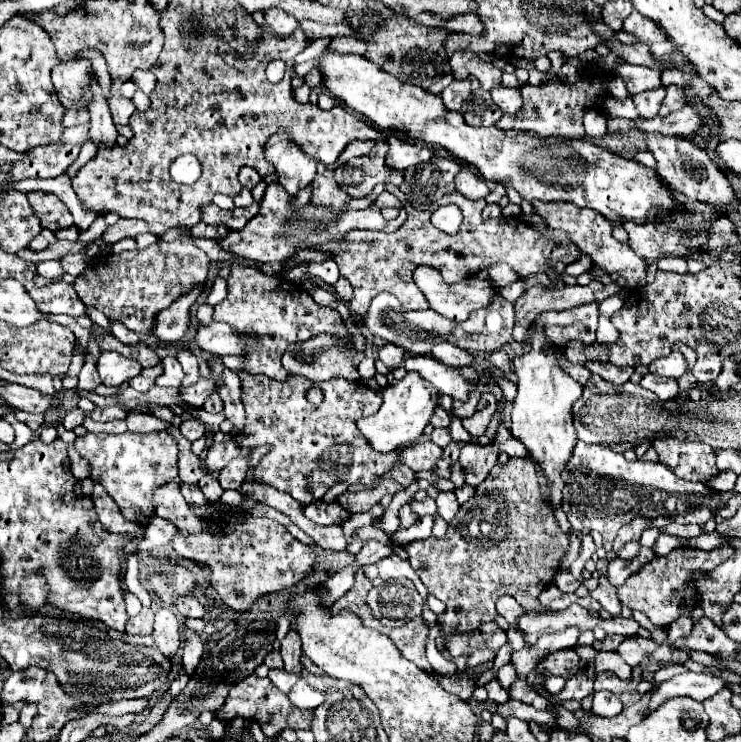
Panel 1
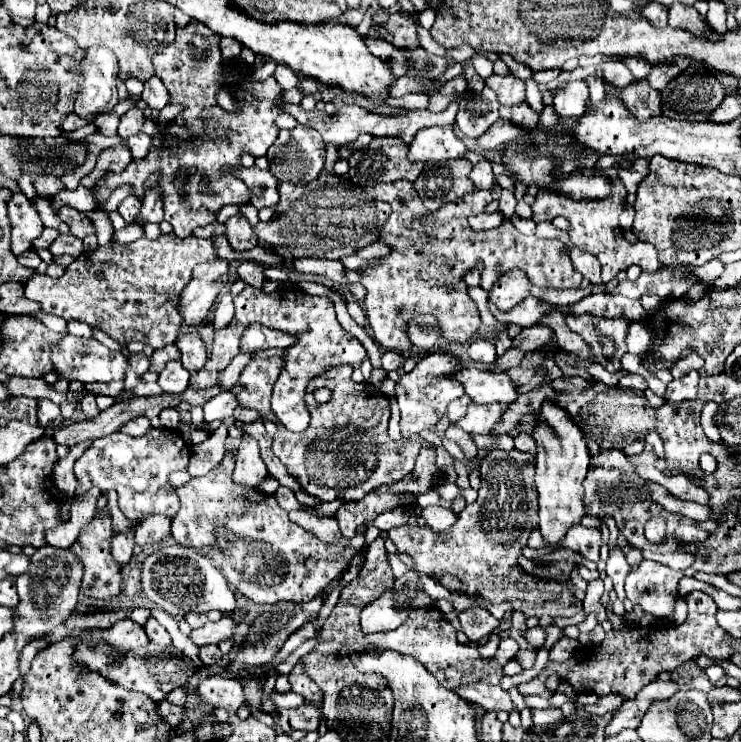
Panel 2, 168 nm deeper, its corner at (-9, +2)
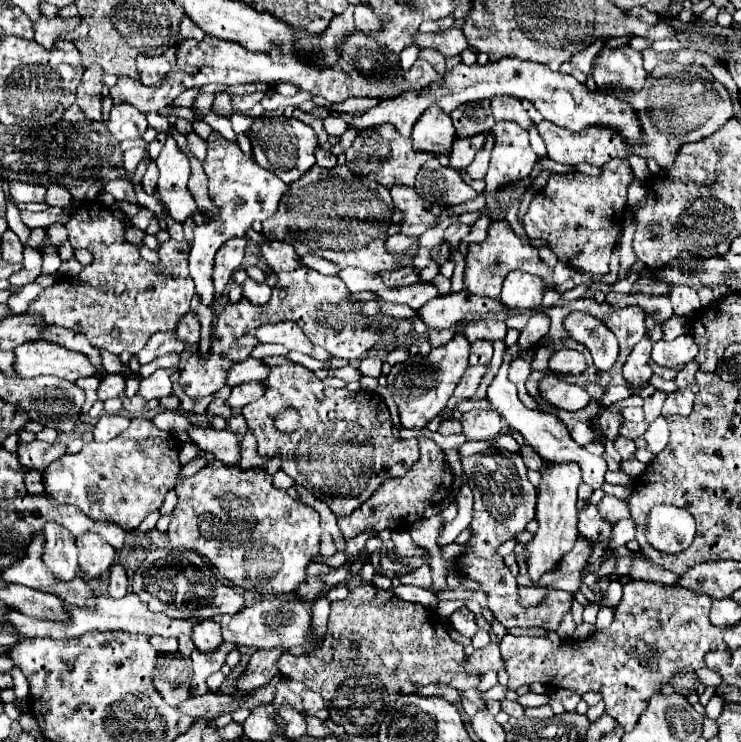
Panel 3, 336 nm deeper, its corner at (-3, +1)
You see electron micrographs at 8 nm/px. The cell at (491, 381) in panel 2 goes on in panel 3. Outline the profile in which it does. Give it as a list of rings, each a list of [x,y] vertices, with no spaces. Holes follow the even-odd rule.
[[[503,363],[499,373],[493,377],[491,385],[487,387],[487,401],[491,403],[491,407],[507,421],[507,425],[515,431],[519,431],[523,435],[523,439],[543,457],[543,461],[555,461],[555,463],[563,463],[563,461],[569,461],[573,459],[575,463],[579,463],[581,471],[583,471],[583,477],[585,477],[585,483],[591,487],[591,489],[599,489],[603,485],[603,475],[607,471],[607,463],[603,457],[597,457],[597,455],[591,455],[587,453],[581,445],[577,445],[573,441],[573,437],[569,435],[567,427],[563,425],[563,421],[553,415],[553,413],[541,413],[541,411],[529,411],[521,399],[517,397],[517,387],[515,383],[509,381],[507,377],[509,373],[509,363]]]

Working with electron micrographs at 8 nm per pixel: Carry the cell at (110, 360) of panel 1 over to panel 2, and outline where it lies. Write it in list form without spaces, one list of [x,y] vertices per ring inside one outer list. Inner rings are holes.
[[[65,334],[55,346],[51,346],[51,362],[53,362],[53,372],[57,374],[57,378],[79,380],[83,384],[123,380],[129,368],[129,362],[121,352],[111,352],[95,338],[87,340],[87,338],[79,338],[73,334]]]

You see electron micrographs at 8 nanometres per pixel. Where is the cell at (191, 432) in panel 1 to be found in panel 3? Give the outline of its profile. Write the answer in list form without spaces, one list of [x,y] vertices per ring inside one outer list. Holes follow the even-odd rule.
[[[251,381],[251,383],[243,383],[231,389],[231,397],[227,399],[227,403],[231,405],[231,409],[241,409],[253,401],[257,401],[261,397],[261,381]]]

